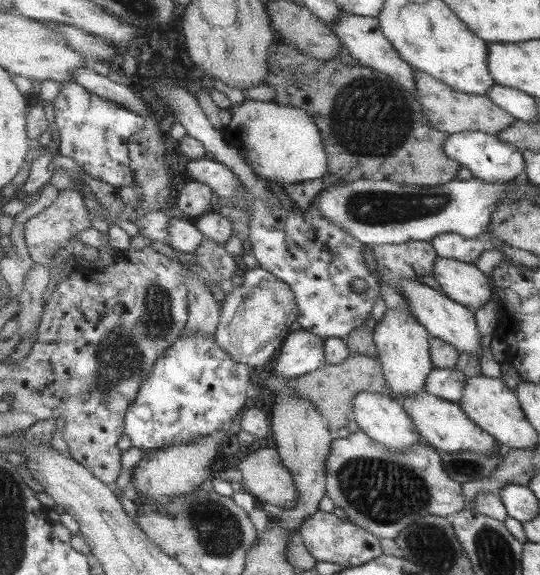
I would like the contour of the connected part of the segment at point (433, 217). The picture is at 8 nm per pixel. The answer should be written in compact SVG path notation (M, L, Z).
M474 177L466 180L454 179L435 186L358 179L344 185L324 188L316 196L317 207L324 217L339 225L344 231L352 233L362 244L372 247L387 244L399 245L410 241L431 242L440 233L458 233L466 239L476 239L488 231L499 201L510 190L511 187L504 183L491 184Z

